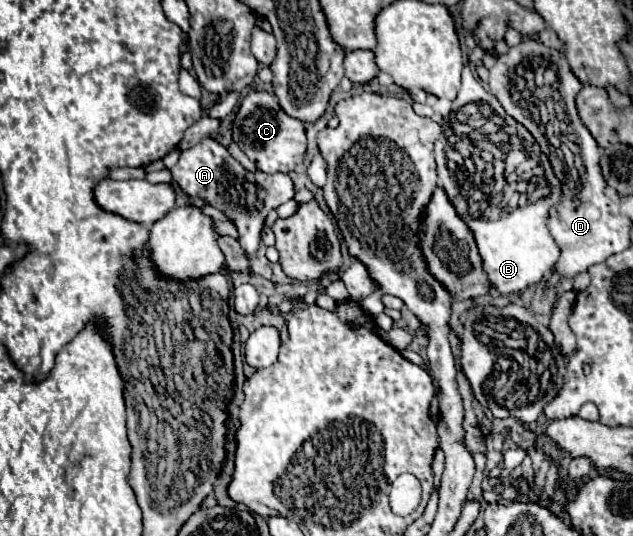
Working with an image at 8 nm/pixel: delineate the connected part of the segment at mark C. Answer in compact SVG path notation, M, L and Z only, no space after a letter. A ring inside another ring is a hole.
M252 91L244 97L232 125L232 135L234 143L264 173L290 173L304 161L306 155L304 123L286 115L280 109L276 97L266 91Z

